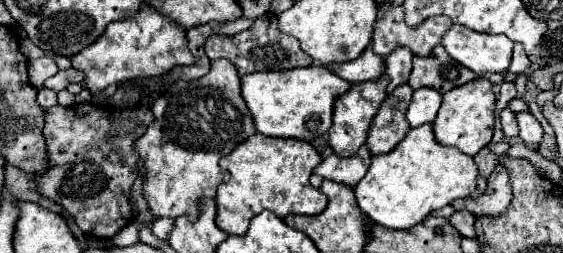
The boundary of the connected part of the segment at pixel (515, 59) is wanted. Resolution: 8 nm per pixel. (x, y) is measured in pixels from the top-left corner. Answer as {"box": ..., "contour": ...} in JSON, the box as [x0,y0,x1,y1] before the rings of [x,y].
{"box":[508,42,530,74],"contour":[[[520,42],[514,44],[514,56],[512,56],[512,64],[508,68],[508,72],[514,72],[514,74],[522,74],[524,70],[530,68],[530,58],[526,54],[526,50],[522,48]]]}

